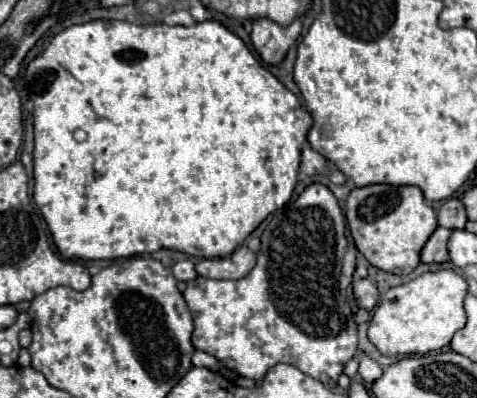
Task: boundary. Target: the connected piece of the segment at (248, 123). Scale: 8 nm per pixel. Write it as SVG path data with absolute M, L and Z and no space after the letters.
M92 20L76 24L48 44L48 48L26 64L24 72L30 98L34 100L33 192L59 256L65 260L114 260L162 248L178 250L198 258L218 258L232 254L272 212L284 209L296 186L300 152L312 128L312 116L302 108L298 96L290 92L252 56L246 44L216 20L196 22L194 26L144 24L136 26L122 20Z

